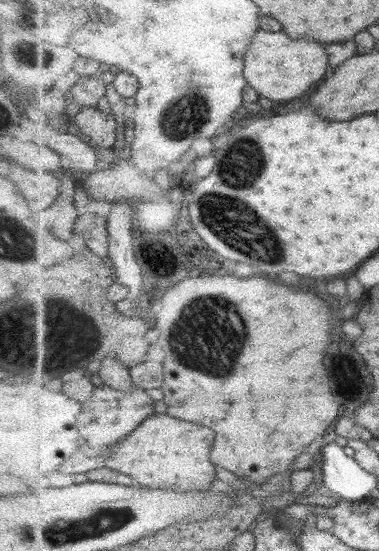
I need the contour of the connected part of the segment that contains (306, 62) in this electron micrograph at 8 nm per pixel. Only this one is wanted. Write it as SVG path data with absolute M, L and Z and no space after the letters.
M259 32L251 44L251 54L247 54L247 82L263 96L271 100L293 100L303 96L315 82L323 80L327 66L330 66L329 54L325 47L311 40L293 40L283 32Z

